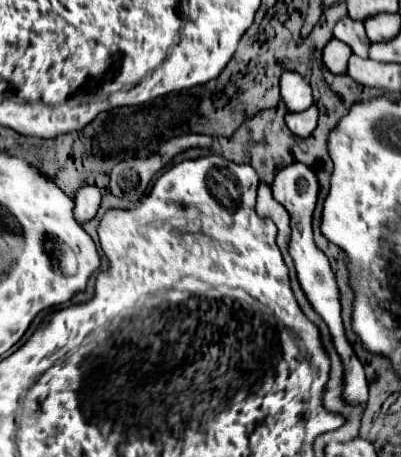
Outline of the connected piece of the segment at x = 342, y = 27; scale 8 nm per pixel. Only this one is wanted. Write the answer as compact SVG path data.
M343 18L333 28L333 36L337 40L349 44L353 54L357 54L361 58L369 58L369 46L371 46L371 42L367 42L367 34L365 34L363 22L357 22L353 18Z

